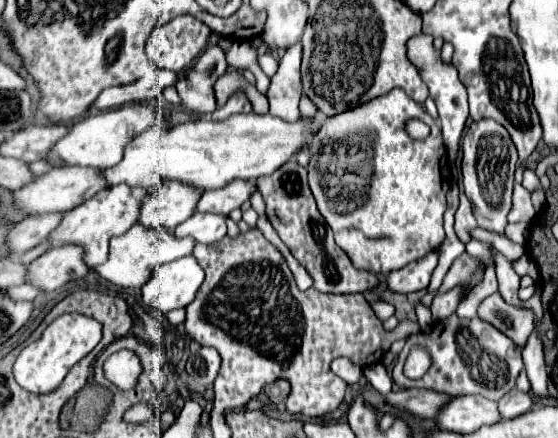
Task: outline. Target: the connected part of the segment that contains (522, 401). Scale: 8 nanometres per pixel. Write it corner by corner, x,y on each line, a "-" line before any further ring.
513,388
511,392
507,392
507,396
503,396
497,404
499,404
499,414
501,414
503,420
517,418
517,416
529,412
535,406
535,402
531,400
531,396
519,392
517,388

